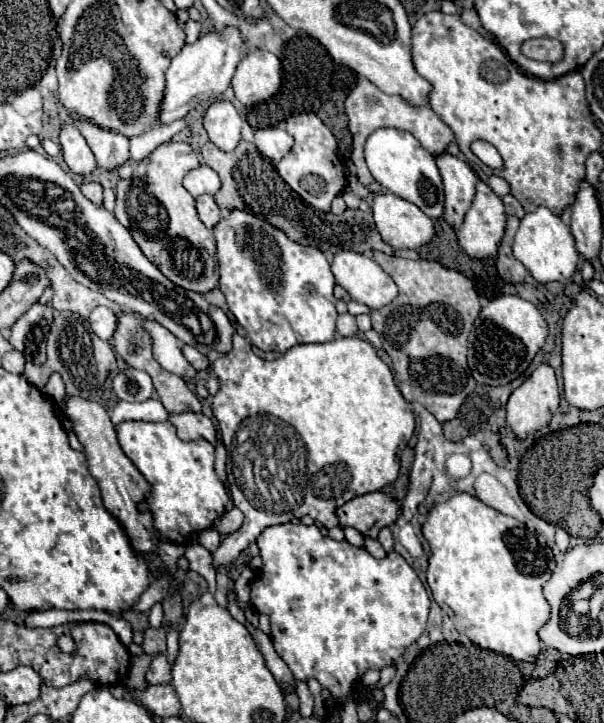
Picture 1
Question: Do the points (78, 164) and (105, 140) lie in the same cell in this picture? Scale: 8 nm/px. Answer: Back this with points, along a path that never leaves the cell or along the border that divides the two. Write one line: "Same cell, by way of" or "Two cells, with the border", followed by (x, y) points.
Two cells, with the border (76, 124), (78, 131), (80, 131), (82, 137), (84, 137), (84, 139), (86, 140), (88, 147), (90, 147), (90, 149), (92, 150), (97, 165)

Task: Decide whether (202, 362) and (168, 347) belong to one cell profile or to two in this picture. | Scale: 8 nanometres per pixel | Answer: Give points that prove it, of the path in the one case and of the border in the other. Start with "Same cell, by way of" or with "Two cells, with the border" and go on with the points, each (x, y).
Two cells, with the border (180, 344), (184, 357), (188, 360), (188, 363), (190, 363), (190, 365), (192, 365), (192, 367), (194, 367), (194, 369), (197, 372)

